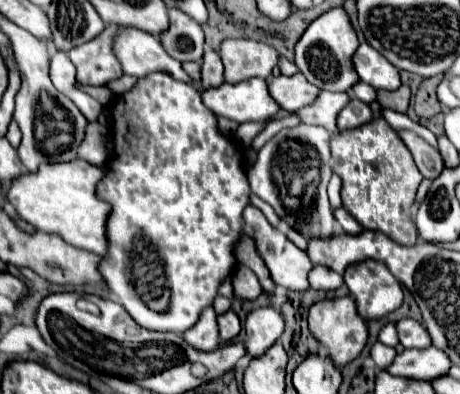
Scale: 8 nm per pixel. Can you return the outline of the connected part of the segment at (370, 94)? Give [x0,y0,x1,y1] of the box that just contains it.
[352,82,376,104]

